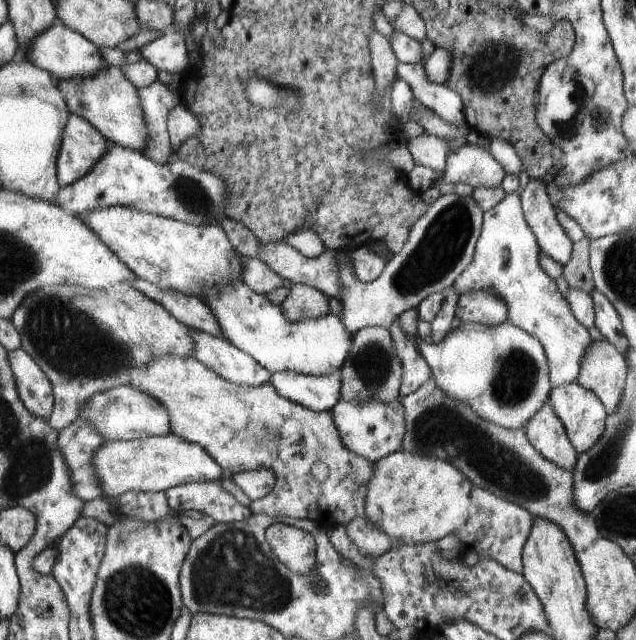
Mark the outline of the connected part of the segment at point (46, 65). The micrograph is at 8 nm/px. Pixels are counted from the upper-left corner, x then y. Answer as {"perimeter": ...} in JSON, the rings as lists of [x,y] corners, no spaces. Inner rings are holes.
{"perimeter":[[[57,18],[47,29],[26,43],[24,55],[39,69],[54,75],[58,80],[66,80],[77,76],[80,78],[94,76],[101,68],[106,68],[107,65],[99,55],[98,49],[94,43],[63,25],[63,22]]]}

